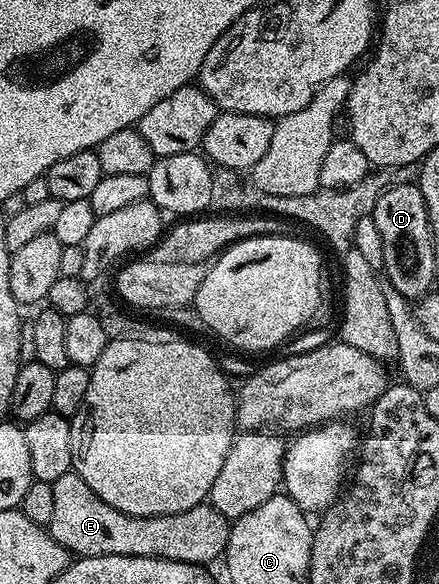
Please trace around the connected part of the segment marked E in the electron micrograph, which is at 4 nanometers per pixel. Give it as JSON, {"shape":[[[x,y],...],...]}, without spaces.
{"shape":[[[74,471],[62,475],[62,479],[52,482],[54,491],[54,512],[50,515],[50,523],[46,526],[49,535],[55,539],[69,554],[77,558],[101,557],[102,555],[130,555],[131,557],[157,557],[167,561],[181,561],[201,567],[211,566],[211,561],[219,562],[224,555],[228,542],[229,518],[223,517],[211,503],[195,505],[190,511],[182,511],[174,515],[161,517],[131,517],[98,499],[90,487],[86,487],[86,479],[82,479]]]}

